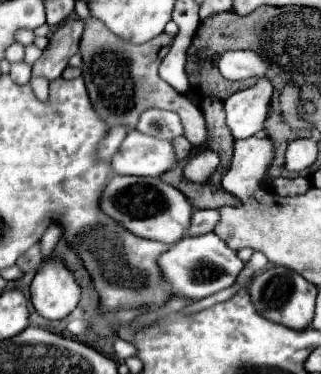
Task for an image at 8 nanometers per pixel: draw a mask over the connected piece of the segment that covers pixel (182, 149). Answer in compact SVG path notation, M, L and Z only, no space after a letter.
M177 137L177 139L173 139L173 141L171 141L171 145L173 145L175 157L177 157L179 161L183 161L183 159L189 155L189 149L191 149L191 145L189 145L189 141L187 141L185 137Z

